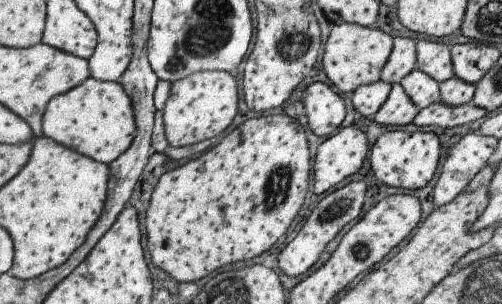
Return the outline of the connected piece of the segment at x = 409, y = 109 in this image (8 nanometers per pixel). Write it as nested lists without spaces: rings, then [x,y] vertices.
[[[392,84],[389,96],[383,106],[374,114],[372,120],[385,126],[405,126],[413,123],[420,108],[407,96],[400,84]]]

